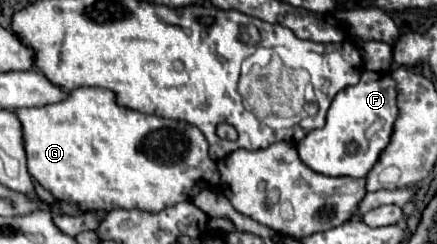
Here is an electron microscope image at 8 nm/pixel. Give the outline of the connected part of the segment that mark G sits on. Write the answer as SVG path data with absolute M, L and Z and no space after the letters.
M80 87L74 89L66 101L44 107L16 109L16 115L24 127L30 175L44 189L48 189L54 199L78 203L82 211L110 211L122 207L156 213L172 207L174 203L192 201L202 189L218 183L216 161L210 159L208 141L202 141L202 131L198 127L186 121L180 123L122 107L116 103L114 91L100 87Z

